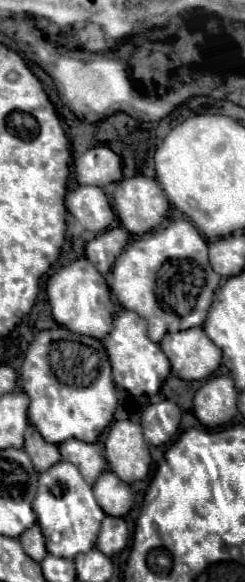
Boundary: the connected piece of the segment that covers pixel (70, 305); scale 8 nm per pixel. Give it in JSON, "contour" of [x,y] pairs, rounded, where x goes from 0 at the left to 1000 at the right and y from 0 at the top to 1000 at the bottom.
{"contour":[[[310,445],[302,452],[237,462],[188,490],[212,545],[229,555],[278,562],[302,572],[416,582],[457,565],[457,514],[424,476],[359,445]]]}

